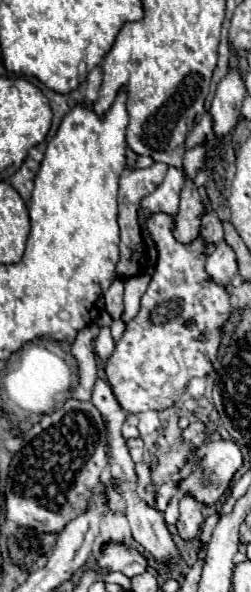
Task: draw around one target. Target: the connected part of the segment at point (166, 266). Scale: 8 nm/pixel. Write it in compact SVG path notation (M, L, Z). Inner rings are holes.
M166 213L148 219L148 229L158 247L158 265L148 291L142 295L140 313L126 325L126 333L104 369L116 401L128 413L168 409L192 377L208 375L216 359L222 323L230 317L228 293L204 271L202 239L182 245L172 237L172 225L172 215Z

